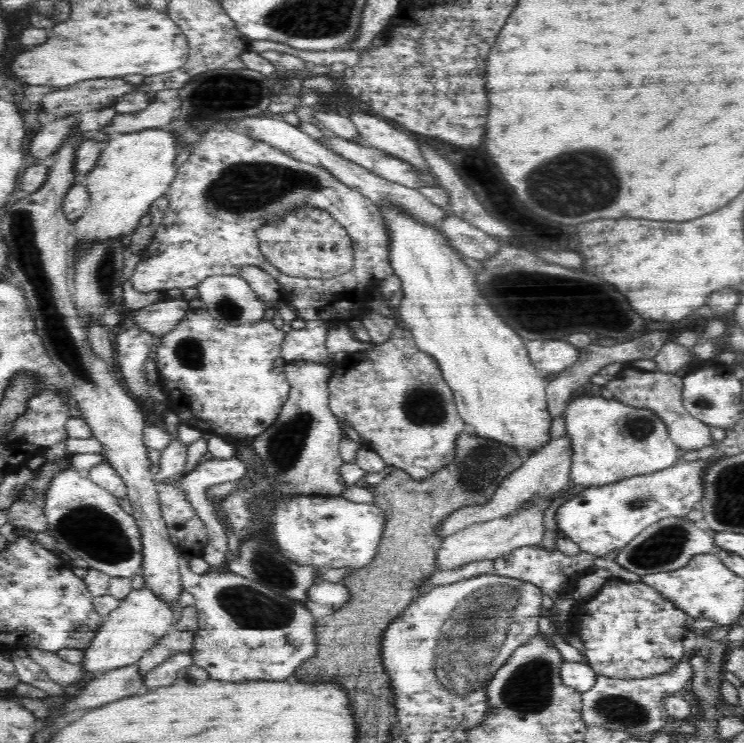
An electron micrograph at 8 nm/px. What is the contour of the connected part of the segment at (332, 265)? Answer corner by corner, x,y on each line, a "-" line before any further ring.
308,205
295,208
281,219
263,224
255,233
266,260
288,276
331,279
350,272
356,260
346,229
321,208

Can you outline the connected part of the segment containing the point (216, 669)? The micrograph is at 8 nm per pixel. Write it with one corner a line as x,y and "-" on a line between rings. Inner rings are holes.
187,559
179,562
182,590
190,592
195,598
198,611
198,630
194,633
194,648
190,650
194,664
204,668
210,678
226,682
248,680
284,680
296,672
296,668
306,659
315,656
318,646
315,637
315,617
301,602
293,602
280,596
273,589
254,582
246,577
232,573
225,567
210,569
203,574
190,570

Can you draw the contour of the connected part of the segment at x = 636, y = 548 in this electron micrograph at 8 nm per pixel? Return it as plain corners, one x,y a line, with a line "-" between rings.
666,517
645,528
634,540
618,550
614,562
640,577
648,576
657,572
678,570
686,566
692,556
712,553
715,547
712,531
701,529
687,517

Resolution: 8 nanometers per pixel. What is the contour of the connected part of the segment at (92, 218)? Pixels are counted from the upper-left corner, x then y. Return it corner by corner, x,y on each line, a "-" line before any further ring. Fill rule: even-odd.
146,128
140,132
114,134
106,142
98,164
94,170
86,175
86,184
89,192
89,208
75,222
74,232
71,234
71,243
90,244
97,240
110,240
110,238
122,238
130,236
140,226
140,218
150,212
150,204
166,195
173,183
178,169
174,166
174,159
178,154
179,142
167,128

